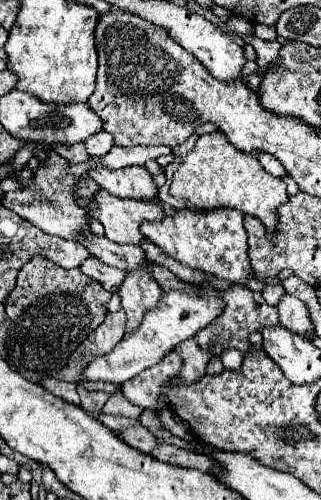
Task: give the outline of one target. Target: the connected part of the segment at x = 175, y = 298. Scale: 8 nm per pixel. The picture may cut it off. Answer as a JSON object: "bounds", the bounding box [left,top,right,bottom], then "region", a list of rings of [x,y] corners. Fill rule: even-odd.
{"bounds":[83,285,223,385],"region":[[[201,285],[201,289],[203,289],[203,297],[199,297],[199,293],[197,295],[189,295],[189,293],[183,293],[183,291],[163,293],[163,299],[161,299],[157,311],[149,311],[145,315],[143,323],[141,323],[141,327],[135,333],[125,335],[123,341],[111,353],[91,361],[83,369],[83,379],[121,385],[127,379],[139,375],[143,369],[147,369],[153,363],[157,363],[159,359],[163,359],[163,355],[167,351],[173,351],[173,347],[177,343],[181,343],[183,339],[193,337],[195,331],[203,329],[223,309],[221,297],[219,297],[219,293],[213,287]]]}

